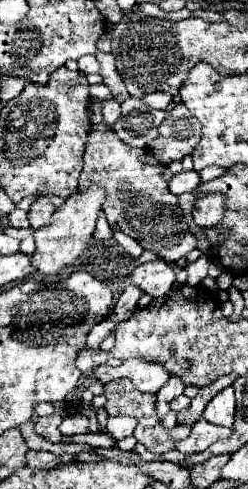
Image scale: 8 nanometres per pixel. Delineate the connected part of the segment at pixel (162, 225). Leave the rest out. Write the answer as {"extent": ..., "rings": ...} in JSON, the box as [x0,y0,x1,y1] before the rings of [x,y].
{"extent":[77,125,195,261],"rings":[[[97,125],[97,129],[87,139],[85,149],[85,167],[79,177],[77,191],[85,191],[91,183],[105,189],[103,211],[111,225],[119,225],[127,235],[135,237],[143,249],[149,249],[157,255],[163,255],[167,261],[177,261],[185,257],[191,249],[195,249],[195,235],[189,233],[187,221],[177,203],[177,195],[167,189],[169,173],[167,167],[157,161],[148,149],[133,149],[125,145],[115,131],[105,125]]]}

